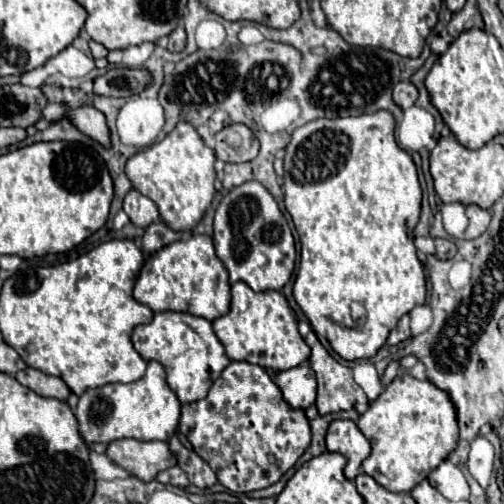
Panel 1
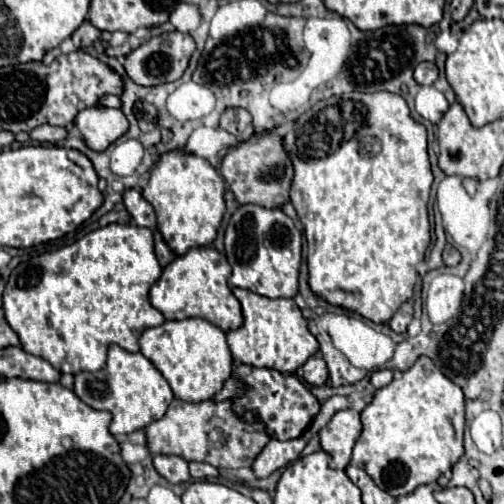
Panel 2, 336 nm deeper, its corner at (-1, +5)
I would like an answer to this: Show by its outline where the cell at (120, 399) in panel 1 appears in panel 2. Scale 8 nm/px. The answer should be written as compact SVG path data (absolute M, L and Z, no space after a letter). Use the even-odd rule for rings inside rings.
M117 344L109 346L107 364L101 370L75 374L73 392L91 408L107 410L113 414L109 430L115 436L147 428L151 422L159 420L173 402L173 392L161 372L141 352L131 354Z

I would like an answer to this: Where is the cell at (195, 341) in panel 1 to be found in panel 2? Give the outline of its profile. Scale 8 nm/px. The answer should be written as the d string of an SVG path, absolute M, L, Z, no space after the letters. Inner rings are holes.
M201 318L173 320L149 328L139 338L141 354L163 374L175 398L185 402L203 402L213 398L231 376L231 352L223 330Z

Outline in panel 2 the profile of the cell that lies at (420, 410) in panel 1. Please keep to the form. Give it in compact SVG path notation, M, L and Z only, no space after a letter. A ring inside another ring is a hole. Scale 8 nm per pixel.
M421 356L401 378L379 388L361 412L361 422L363 432L353 446L351 464L363 468L381 490L395 498L421 484L437 482L465 452L463 390L445 378L427 356Z

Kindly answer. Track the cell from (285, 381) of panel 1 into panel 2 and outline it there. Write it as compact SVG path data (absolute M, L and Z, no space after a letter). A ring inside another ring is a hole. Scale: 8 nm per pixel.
M319 354L311 356L311 358L305 362L305 366L303 366L303 378L305 378L305 382L311 384L311 386L323 386L323 384L327 382L329 370L327 370L325 360L323 360Z

